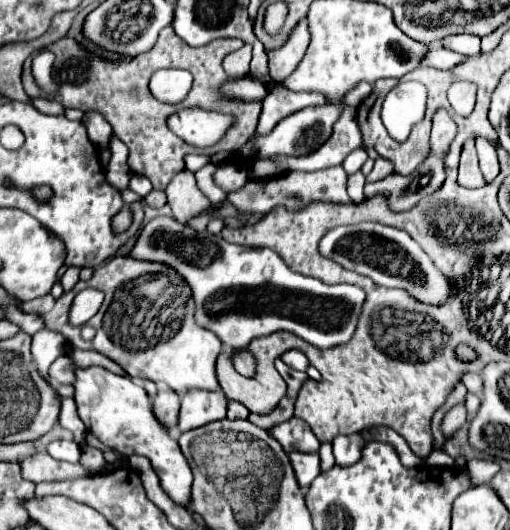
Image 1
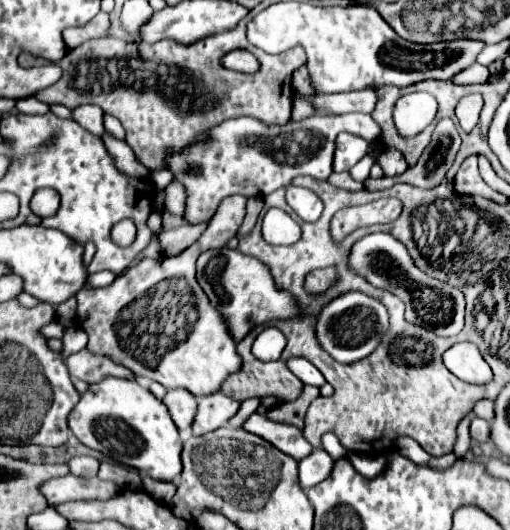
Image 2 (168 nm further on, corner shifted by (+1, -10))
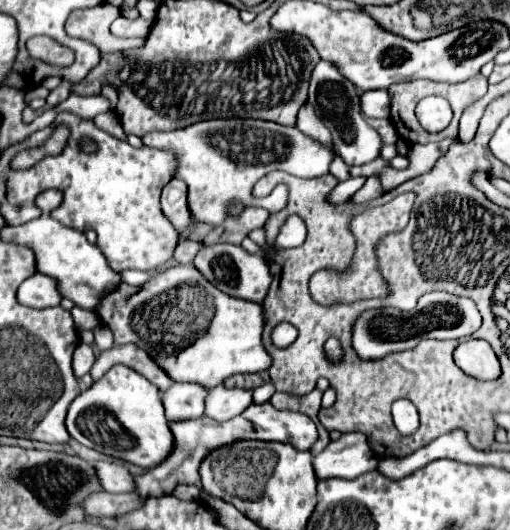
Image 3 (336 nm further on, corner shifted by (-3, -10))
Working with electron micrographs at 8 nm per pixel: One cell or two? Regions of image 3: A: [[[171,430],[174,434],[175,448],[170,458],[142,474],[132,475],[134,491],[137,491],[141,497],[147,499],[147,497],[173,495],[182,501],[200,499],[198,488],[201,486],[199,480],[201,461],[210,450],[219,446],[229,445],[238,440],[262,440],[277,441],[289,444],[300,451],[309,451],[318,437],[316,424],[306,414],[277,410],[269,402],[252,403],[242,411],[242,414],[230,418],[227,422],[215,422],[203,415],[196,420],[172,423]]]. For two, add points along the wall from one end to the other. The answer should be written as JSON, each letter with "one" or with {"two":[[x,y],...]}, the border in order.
{"A":{"two":[[197,488],[192,484],[179,483],[171,491],[172,494]]}}

